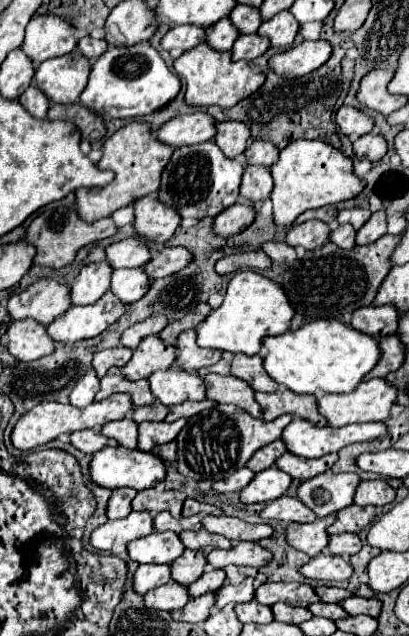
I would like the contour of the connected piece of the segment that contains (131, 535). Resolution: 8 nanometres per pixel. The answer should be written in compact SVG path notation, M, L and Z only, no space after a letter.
M131 512L121 520L107 520L103 526L95 528L89 536L89 544L99 550L111 550L117 544L129 544L131 540L149 536L153 532L153 518L149 512Z

